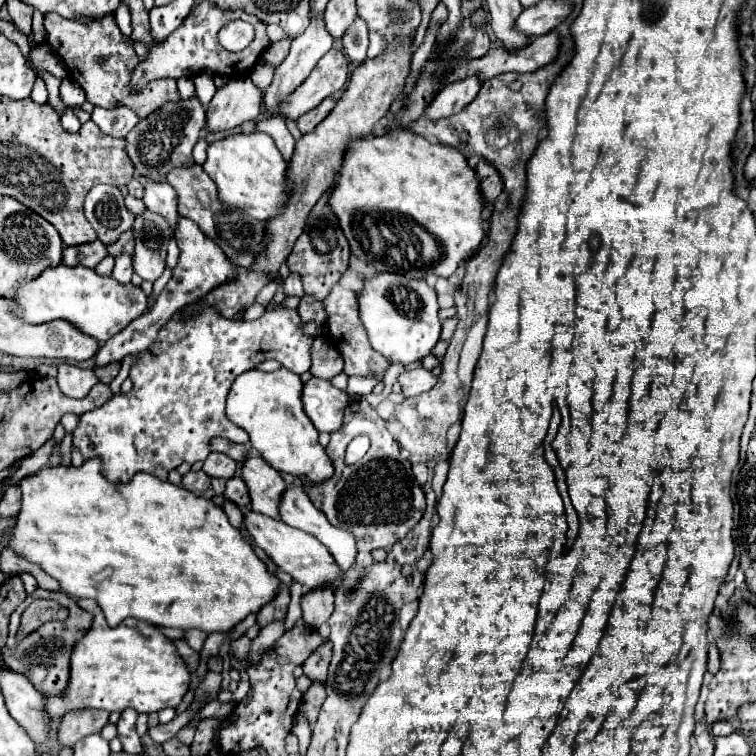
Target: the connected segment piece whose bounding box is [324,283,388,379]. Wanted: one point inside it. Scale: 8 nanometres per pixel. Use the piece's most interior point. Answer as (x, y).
(346, 331)

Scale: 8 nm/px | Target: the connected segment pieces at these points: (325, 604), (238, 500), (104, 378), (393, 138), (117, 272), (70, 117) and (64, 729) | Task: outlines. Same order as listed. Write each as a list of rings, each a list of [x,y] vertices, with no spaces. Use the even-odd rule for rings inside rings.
[[[314,589],[312,593],[302,597],[302,613],[304,623],[312,627],[320,627],[328,621],[334,611],[334,593],[332,589]]]
[[[240,475],[228,479],[228,483],[226,483],[226,491],[224,491],[224,497],[230,499],[232,503],[236,503],[238,507],[248,507],[248,505],[250,505],[248,487],[246,487],[246,483],[242,481]]]
[[[110,363],[110,365],[106,365],[106,367],[96,367],[96,369],[94,369],[96,377],[98,377],[102,383],[110,383],[110,381],[118,375],[118,371],[120,371],[120,363]]]
[[[394,129],[384,135],[352,141],[346,151],[342,169],[336,175],[330,205],[340,217],[340,225],[350,243],[352,255],[376,267],[376,271],[380,273],[400,273],[420,279],[426,271],[432,271],[436,267],[436,275],[448,279],[462,263],[466,263],[478,251],[480,243],[488,235],[486,227],[482,227],[482,211],[486,207],[486,199],[482,197],[476,171],[468,165],[466,157],[454,147],[440,143],[432,145],[424,137],[408,129]],[[422,231],[434,237],[440,249],[440,259],[424,253],[420,241]]]
[[[120,253],[120,255],[116,257],[116,265],[114,265],[112,277],[116,277],[120,283],[130,283],[132,273],[134,273],[134,269],[132,269],[132,255]]]
[[[70,107],[62,113],[60,123],[62,123],[62,125],[64,125],[64,129],[66,129],[66,131],[70,131],[70,133],[76,133],[76,131],[80,129],[80,121],[78,121],[78,117],[72,113],[72,109],[70,109]]]
[[[68,711],[62,717],[60,729],[58,729],[58,741],[62,747],[74,747],[76,741],[84,739],[90,733],[100,733],[104,725],[108,723],[108,711]]]

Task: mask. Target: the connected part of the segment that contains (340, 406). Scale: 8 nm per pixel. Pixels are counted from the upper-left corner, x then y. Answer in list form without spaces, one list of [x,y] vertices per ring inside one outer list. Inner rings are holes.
[[[312,377],[308,383],[304,383],[302,393],[304,411],[318,431],[324,433],[338,431],[342,427],[344,409],[348,401],[350,401],[348,393],[336,389],[330,381]]]

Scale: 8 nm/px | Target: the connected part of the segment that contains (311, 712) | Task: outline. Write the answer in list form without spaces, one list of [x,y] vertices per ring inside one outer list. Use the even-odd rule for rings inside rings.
[[[312,683],[312,687],[304,693],[300,711],[308,717],[310,725],[316,723],[316,717],[318,717],[318,711],[320,711],[324,699],[326,699],[326,691],[324,691],[324,685],[320,685],[320,683]]]

